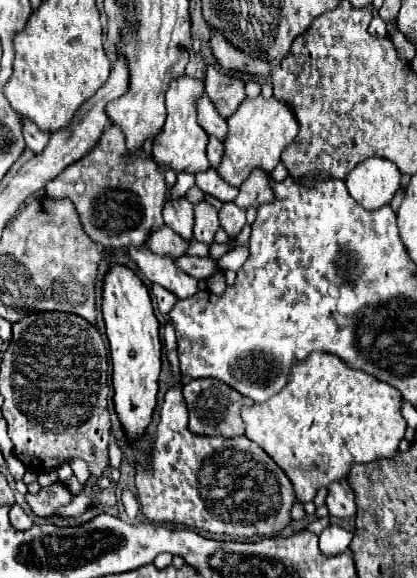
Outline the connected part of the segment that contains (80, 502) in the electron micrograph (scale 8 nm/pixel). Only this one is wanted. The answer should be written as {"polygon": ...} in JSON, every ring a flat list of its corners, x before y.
{"polygon":[[79,493,77,497,73,497,73,501,69,503,69,505,65,505,65,507,61,507,61,509,57,509,57,513,55,515,59,515,59,517,63,517,63,519,69,519,69,517,79,517,79,515,83,515,89,507,91,507,91,495,89,493]]}

